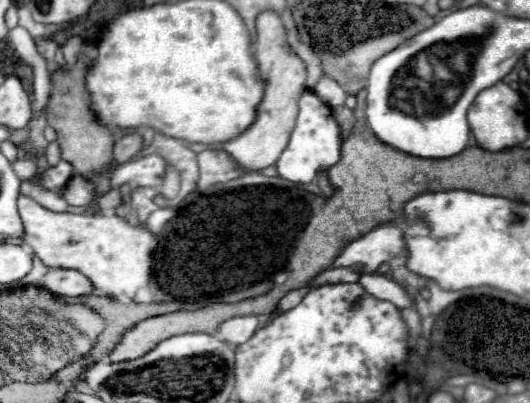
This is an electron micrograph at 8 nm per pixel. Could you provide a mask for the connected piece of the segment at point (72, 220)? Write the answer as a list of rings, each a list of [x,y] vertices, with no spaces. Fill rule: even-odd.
[[[19,196],[19,214],[25,226],[25,244],[33,248],[35,256],[43,260],[45,266],[53,268],[75,268],[85,272],[85,276],[95,284],[95,294],[115,296],[119,300],[133,300],[135,292],[149,282],[151,258],[157,248],[157,236],[151,234],[143,224],[131,226],[127,220],[117,214],[69,214],[69,212],[51,212],[43,208],[39,202],[27,196]]]

